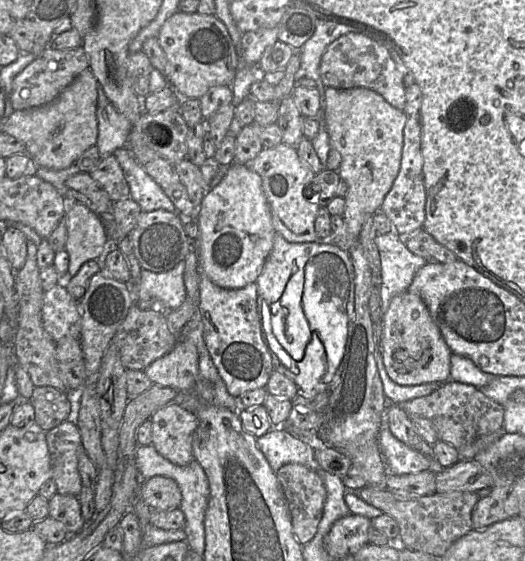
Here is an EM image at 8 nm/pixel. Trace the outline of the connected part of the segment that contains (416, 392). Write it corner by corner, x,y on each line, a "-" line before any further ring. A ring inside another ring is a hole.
382,344
376,353
376,366
383,386
383,393
389,403
403,403
415,398
425,397
443,383
426,383
420,385
399,385
387,374
382,357

